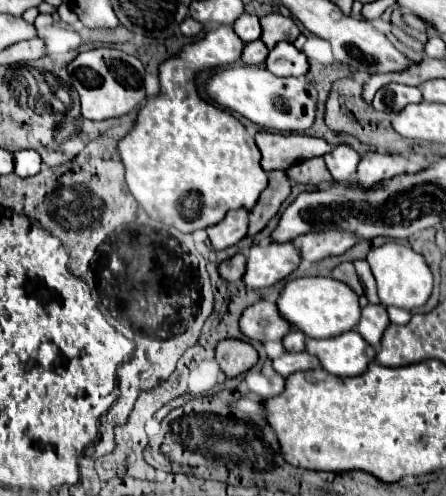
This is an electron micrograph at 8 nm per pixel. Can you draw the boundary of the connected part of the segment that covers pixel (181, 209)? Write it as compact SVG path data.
M218 26L206 32L202 40L184 46L178 56L160 64L160 94L156 98L150 98L146 106L138 110L136 126L126 138L118 142L118 152L126 166L126 182L132 196L150 218L174 226L180 232L194 232L198 228L214 226L226 216L228 210L252 210L252 206L268 186L268 176L260 166L260 150L254 138L238 118L202 100L194 86L196 72L238 62L244 46L246 44L238 38L232 26Z

